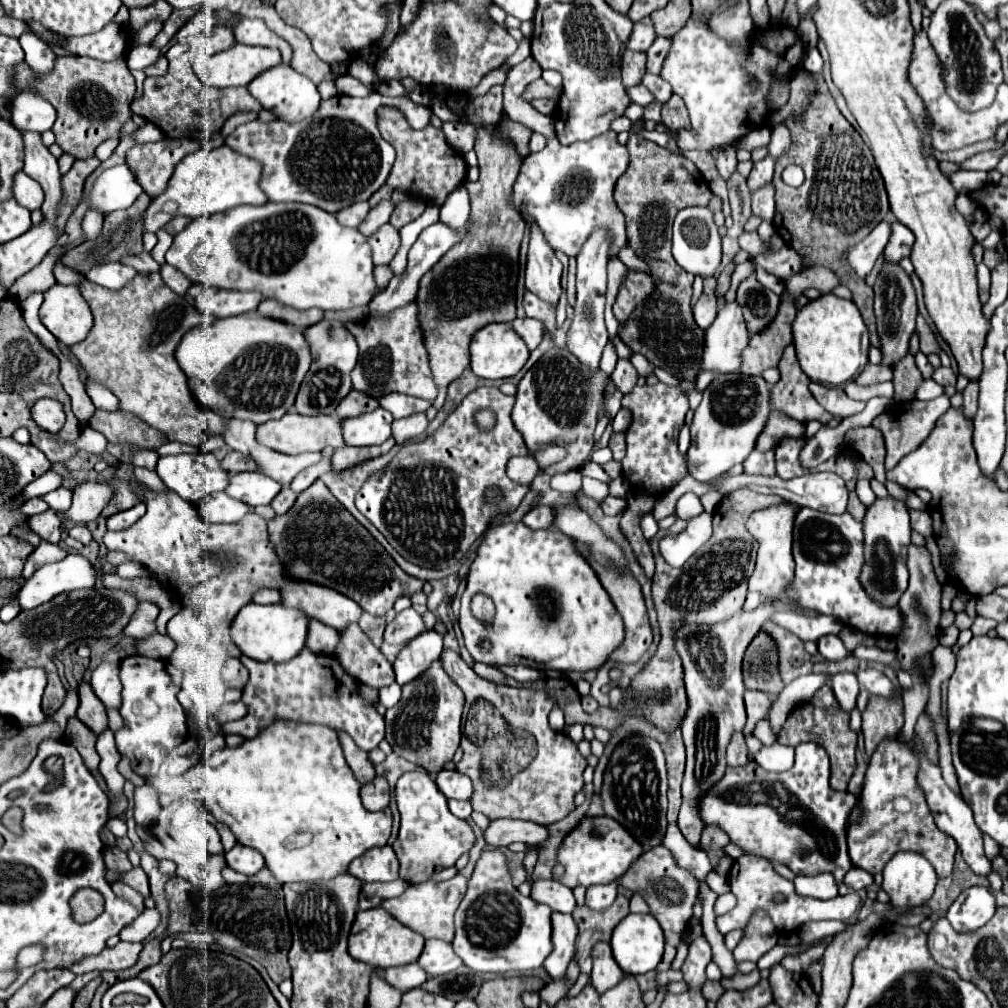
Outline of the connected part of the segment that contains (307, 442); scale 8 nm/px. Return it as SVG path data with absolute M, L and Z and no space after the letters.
M289 411L277 421L263 423L257 427L257 441L273 451L285 453L285 455L299 455L299 453L311 453L311 451L323 451L325 447L339 449L343 447L343 435L341 435L341 421L331 415L315 415L315 417L303 417L295 411Z

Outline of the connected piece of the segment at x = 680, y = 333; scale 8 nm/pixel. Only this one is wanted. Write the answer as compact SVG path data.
M631 133L627 151L629 167L615 185L615 203L625 215L629 247L651 269L655 291L635 307L627 323L619 325L619 337L627 347L645 355L649 363L695 381L703 353L703 331L695 325L689 307L695 275L681 269L671 255L671 225L681 209L707 205L711 191L691 161L643 139L639 133Z

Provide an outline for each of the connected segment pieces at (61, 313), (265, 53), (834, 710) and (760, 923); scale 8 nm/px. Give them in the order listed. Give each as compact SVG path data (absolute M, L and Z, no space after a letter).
M55 283L47 289L39 317L57 341L67 347L81 343L93 327L93 315L77 285Z
M237 43L229 51L215 53L207 59L203 67L203 59L193 63L197 77L203 85L209 87L239 87L249 85L259 73L281 63L281 53L269 47L251 47Z
M823 685L815 693L815 697L809 703L805 703L805 707L799 707L797 711L793 711L781 729L779 743L797 747L799 743L805 743L805 741L813 741L827 751L827 755L831 759L831 787L837 791L845 791L847 783L855 771L857 733L853 733L849 729L849 715L839 709L829 685Z
M759 911L757 915L753 915L753 919L749 921L749 927L745 927L745 937L741 939L741 943L733 949L733 957L737 963L743 961L753 961L757 963L757 959L767 953L769 949L773 949L777 945L777 929L773 929L771 919Z

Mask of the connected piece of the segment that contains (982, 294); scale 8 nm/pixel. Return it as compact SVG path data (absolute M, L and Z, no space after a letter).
M983 263L977 265L977 279L979 279L979 299L981 299L981 303L985 303L989 299L991 275L989 275L989 267L985 267Z

